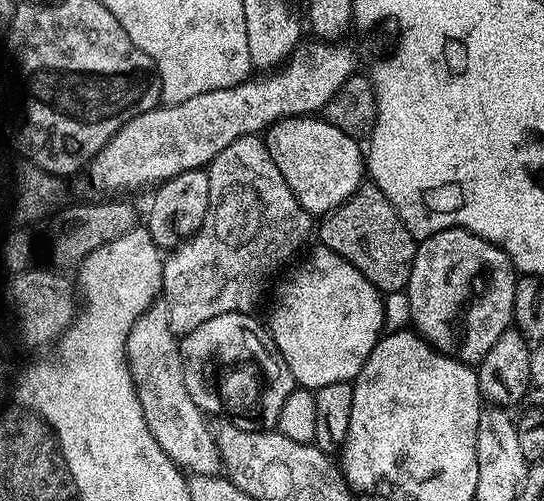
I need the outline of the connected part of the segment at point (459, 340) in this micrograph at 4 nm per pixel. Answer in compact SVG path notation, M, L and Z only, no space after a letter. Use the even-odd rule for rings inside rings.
M443 228L438 234L427 236L426 239L419 241L416 246L416 257L414 258L414 266L410 270L410 282L406 289L406 297L408 296L408 312L412 315L415 331L423 336L435 351L441 352L443 356L449 356L455 360L460 360L463 364L469 366L479 365L480 359L488 353L490 346L494 346L494 342L498 342L498 338L502 338L502 334L513 323L512 307L514 306L514 290L518 273L512 266L512 260L500 247L492 244L488 240L483 240L481 236L476 236L472 232L467 232L464 228Z

